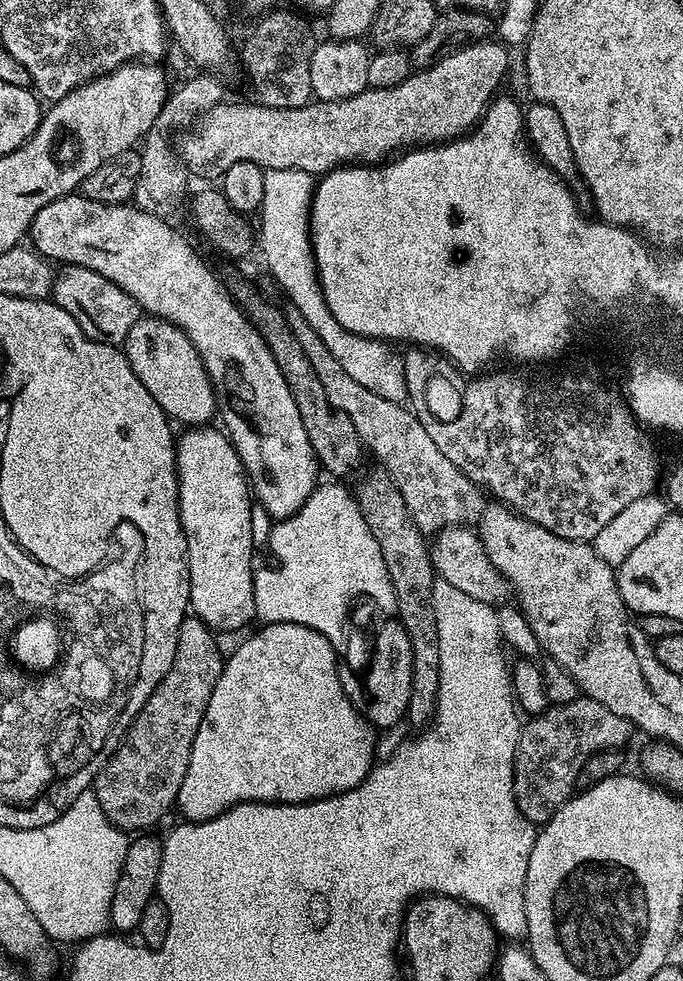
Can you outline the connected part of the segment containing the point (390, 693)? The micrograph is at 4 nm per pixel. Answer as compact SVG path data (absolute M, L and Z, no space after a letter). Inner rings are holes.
M395 618L385 619L385 624L370 640L370 655L367 669L363 673L364 692L368 701L362 706L363 715L369 724L377 729L392 728L399 720L405 719L408 703L412 697L412 647L400 621Z

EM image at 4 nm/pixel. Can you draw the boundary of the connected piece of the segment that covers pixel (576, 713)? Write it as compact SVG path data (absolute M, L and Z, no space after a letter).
M587 694L577 696L574 702L553 704L531 717L521 727L512 763L512 793L521 817L532 826L547 825L550 817L572 799L582 762L599 752L623 749L623 744L631 738L632 732L634 733L634 725L627 718L614 714L610 708L591 700Z

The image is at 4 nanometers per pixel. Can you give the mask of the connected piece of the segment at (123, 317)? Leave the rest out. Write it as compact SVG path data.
M73 264L61 267L55 273L50 296L58 307L74 318L84 339L103 344L123 345L126 334L130 334L130 326L134 326L134 322L142 316L142 309L136 305L136 300L117 284L102 278L102 274L94 270Z

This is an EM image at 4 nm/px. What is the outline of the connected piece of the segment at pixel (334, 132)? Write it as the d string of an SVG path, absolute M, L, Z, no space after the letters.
M483 38L457 47L448 56L413 71L394 86L367 87L363 92L345 100L313 99L297 108L271 108L257 102L221 102L195 125L197 128L185 138L184 145L179 145L180 162L193 177L201 176L204 182L216 182L226 174L226 170L230 170L230 166L234 166L234 162L254 162L263 169L306 170L313 174L323 174L333 168L378 164L401 150L443 144L465 133L479 121L485 108L497 95L496 87L503 82L504 75L508 72L509 49L503 43L490 39Z

